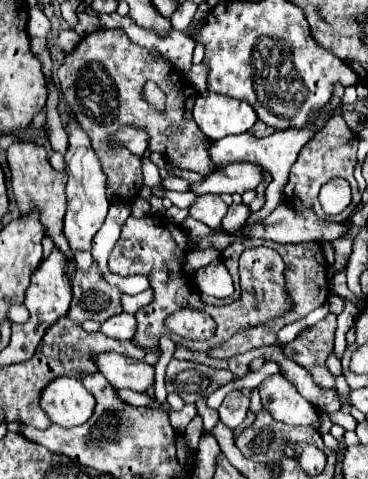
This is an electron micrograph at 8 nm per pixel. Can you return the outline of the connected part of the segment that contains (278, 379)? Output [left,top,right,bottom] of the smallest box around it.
[258,374,330,434]

